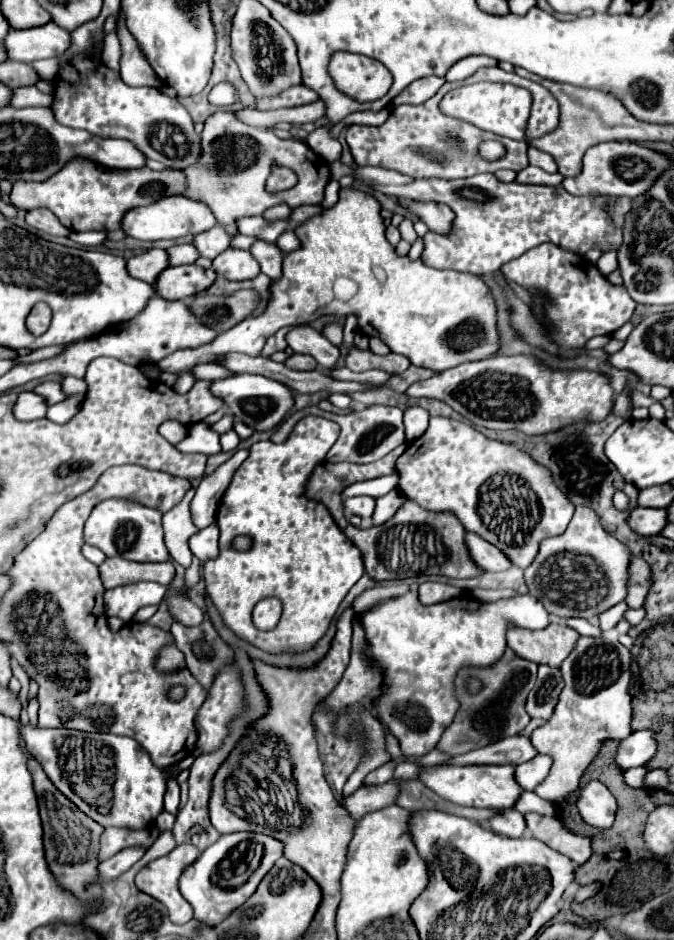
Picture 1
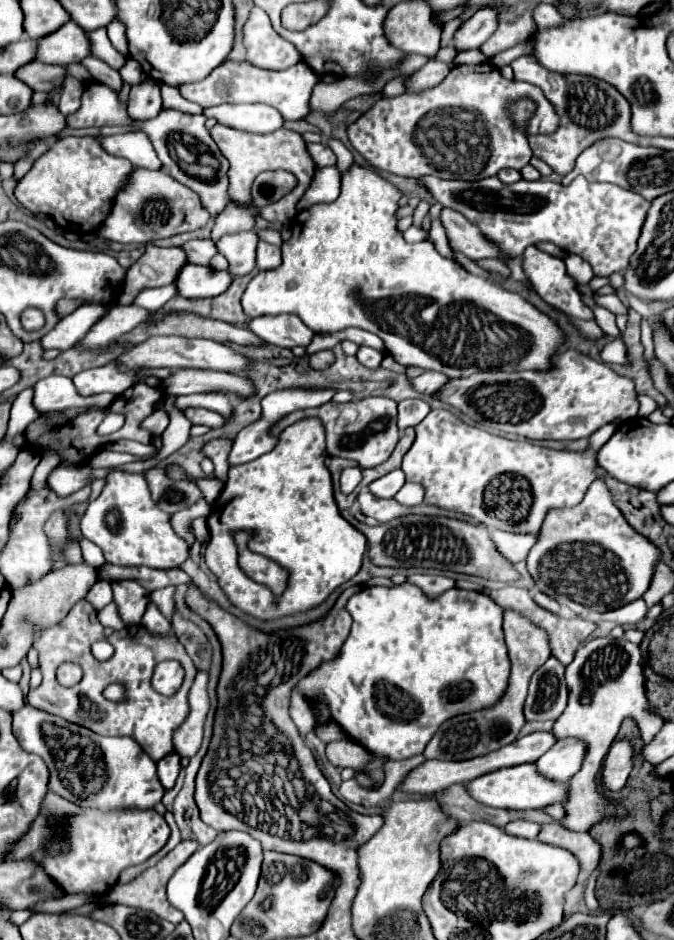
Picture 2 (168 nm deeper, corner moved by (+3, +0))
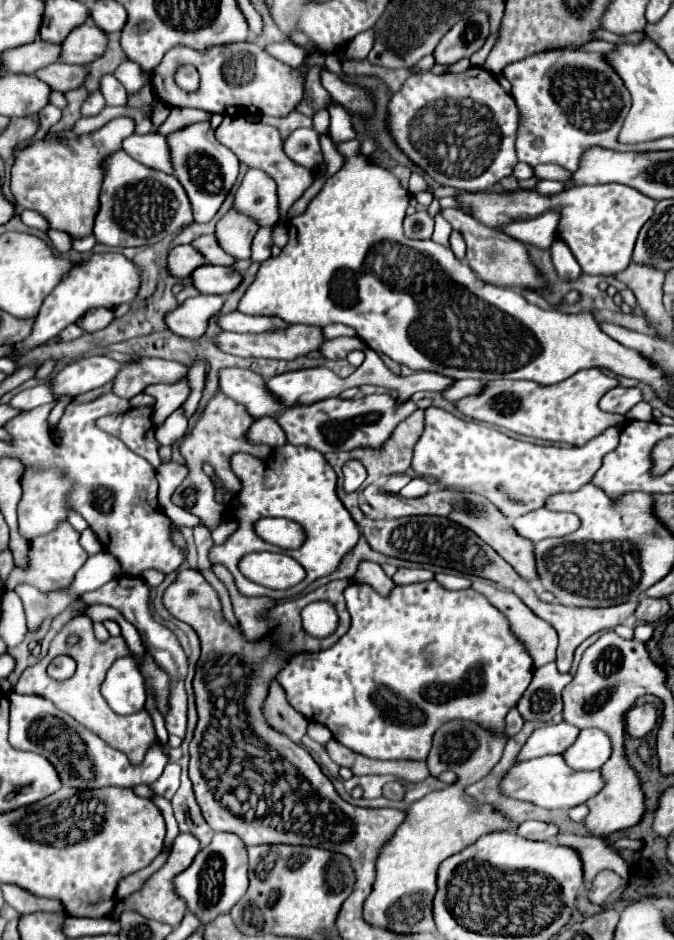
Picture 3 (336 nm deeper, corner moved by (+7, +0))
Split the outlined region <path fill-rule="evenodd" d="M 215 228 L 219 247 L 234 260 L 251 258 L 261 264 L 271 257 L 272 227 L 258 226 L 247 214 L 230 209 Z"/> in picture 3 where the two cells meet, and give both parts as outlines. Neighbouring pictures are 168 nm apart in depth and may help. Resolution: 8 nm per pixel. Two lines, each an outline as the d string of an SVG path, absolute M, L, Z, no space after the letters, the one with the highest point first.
M230 209L216 223L215 228L215 237L219 247L234 257L234 260L251 258L252 240L254 240L254 235L259 229L253 218Z
M259 226L258 232L254 235L254 240L252 240L251 245L251 259L253 262L261 264L271 257L270 249L273 245L271 228L272 227Z

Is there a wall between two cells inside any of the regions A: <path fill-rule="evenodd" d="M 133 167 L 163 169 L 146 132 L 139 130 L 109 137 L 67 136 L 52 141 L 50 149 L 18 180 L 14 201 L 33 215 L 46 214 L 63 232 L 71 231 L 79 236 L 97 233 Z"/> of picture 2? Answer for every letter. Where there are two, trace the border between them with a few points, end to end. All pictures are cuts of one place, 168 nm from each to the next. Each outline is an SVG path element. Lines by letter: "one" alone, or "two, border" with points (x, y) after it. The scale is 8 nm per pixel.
A: two, border (97, 137), (105, 150), (113, 155), (124, 157), (133, 166)

